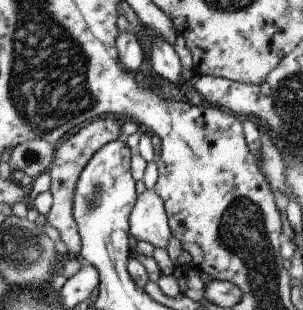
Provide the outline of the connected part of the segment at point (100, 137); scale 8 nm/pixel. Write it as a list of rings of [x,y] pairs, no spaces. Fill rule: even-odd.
[[[103,116],[88,121],[85,127],[81,127],[77,133],[69,135],[57,149],[54,151],[53,160],[47,170],[50,178],[50,189],[52,196],[52,205],[46,214],[46,223],[56,229],[59,233],[59,239],[67,247],[67,253],[75,255],[79,253],[78,230],[72,217],[72,202],[77,179],[89,159],[107,143],[120,139],[120,119],[114,119],[111,116]]]

